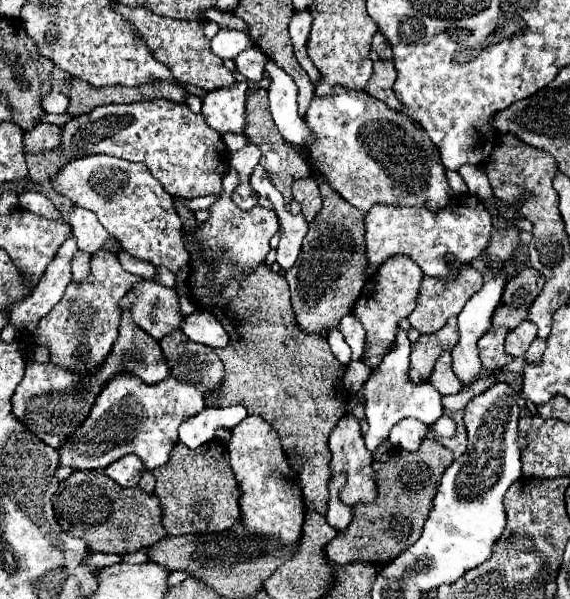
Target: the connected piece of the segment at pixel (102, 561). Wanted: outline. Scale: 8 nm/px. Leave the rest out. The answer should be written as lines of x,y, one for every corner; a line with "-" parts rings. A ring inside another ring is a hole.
89,553
89,555
85,557
85,563
87,563
89,567
97,567
97,569
103,569
103,567
107,567
107,565
113,565
113,563
117,563
117,561
121,561
121,555

